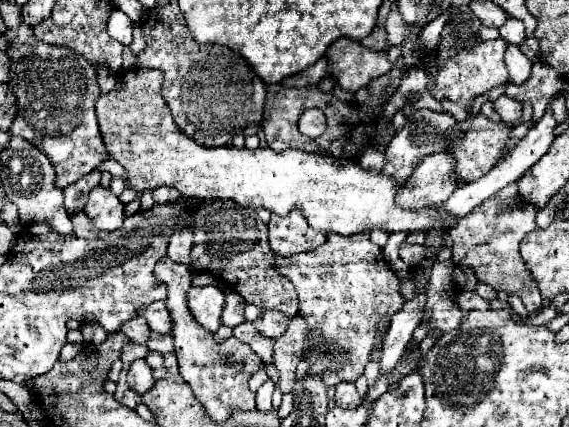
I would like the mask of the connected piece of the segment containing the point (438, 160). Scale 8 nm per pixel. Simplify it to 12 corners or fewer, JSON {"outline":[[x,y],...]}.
{"outline":[[454,155],[420,161],[398,191],[396,205],[442,205],[456,189]]}

